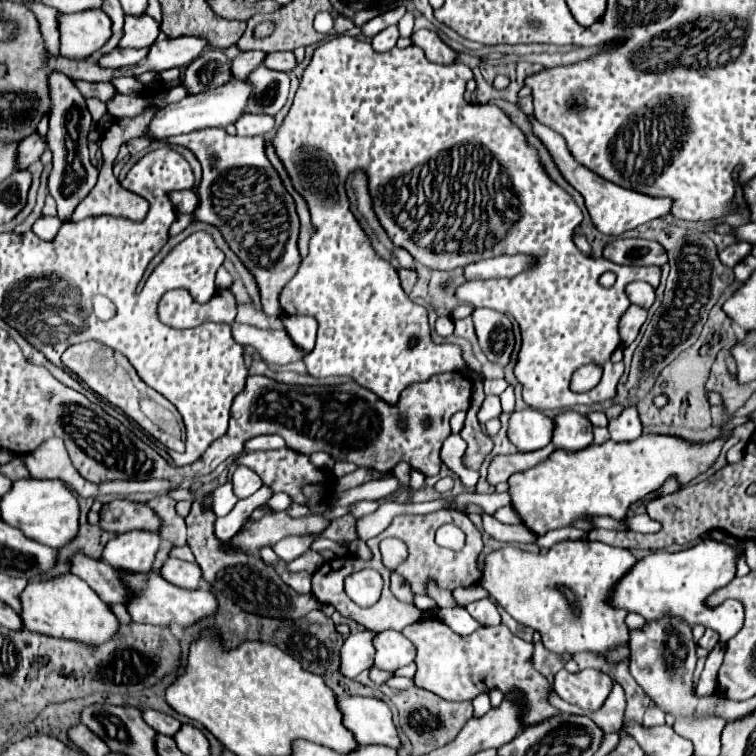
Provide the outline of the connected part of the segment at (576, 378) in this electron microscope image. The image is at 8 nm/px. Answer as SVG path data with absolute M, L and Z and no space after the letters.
M594 364L582 366L582 368L578 368L574 372L570 388L574 392L586 392L586 390L590 390L590 388L594 388L598 384L600 376L602 376L602 368L600 366L594 366Z

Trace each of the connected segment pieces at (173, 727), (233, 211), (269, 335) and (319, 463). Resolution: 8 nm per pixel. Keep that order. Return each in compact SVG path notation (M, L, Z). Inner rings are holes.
M144 710L144 720L158 732L164 736L174 736L174 732L178 732L178 728L182 726L180 720L176 720L174 716L168 716L164 712L156 712L156 710Z
M206 128L182 136L168 136L162 138L162 142L190 148L200 160L202 204L194 220L202 220L220 228L230 248L254 274L260 286L264 312L280 314L282 308L278 296L288 280L298 272L298 264L302 262L298 250L300 220L296 214L294 198L284 188L282 178L266 156L264 138L240 138L230 136L224 128Z
M232 324L232 336L238 344L254 346L262 360L272 366L286 366L306 356L306 350L298 348L286 330L258 330L246 324Z
M314 452L314 454L310 454L310 460L316 468L322 468L326 472L330 472L332 466L334 466L334 460L326 452Z

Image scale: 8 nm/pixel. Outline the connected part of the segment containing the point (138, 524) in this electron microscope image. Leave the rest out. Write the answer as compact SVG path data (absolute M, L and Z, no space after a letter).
M116 498L110 504L104 504L100 512L100 528L114 534L124 534L132 530L160 532L162 518L148 504Z

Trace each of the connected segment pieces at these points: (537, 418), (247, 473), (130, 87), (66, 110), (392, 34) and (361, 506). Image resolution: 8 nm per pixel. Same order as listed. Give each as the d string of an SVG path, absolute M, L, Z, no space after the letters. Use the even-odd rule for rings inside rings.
M538 410L514 412L510 418L508 438L520 452L532 452L548 446L554 436L554 420Z
M238 466L232 474L232 485L238 499L245 499L254 494L263 483L254 470L246 466Z
M114 78L112 84L114 84L116 92L120 92L120 94L138 94L138 92L142 92L142 86L134 78Z
M54 70L48 76L48 88L50 88L50 130L48 130L48 148L54 154L52 170L48 176L48 192L58 204L58 218L70 220L74 208L78 202L96 186L98 170L92 166L88 158L88 130L92 126L92 116L86 108L84 96L78 92L74 82L68 76L62 76L62 72Z
M388 26L386 30L378 32L372 38L372 48L376 52L386 52L386 50L390 50L390 48L396 46L396 40L398 40L398 28L396 26Z
M362 500L362 502L358 502L354 508L352 508L352 516L354 518L362 518L362 516L366 516L366 514L372 514L372 512L376 512L378 510L378 506L380 504L377 501L366 501Z

